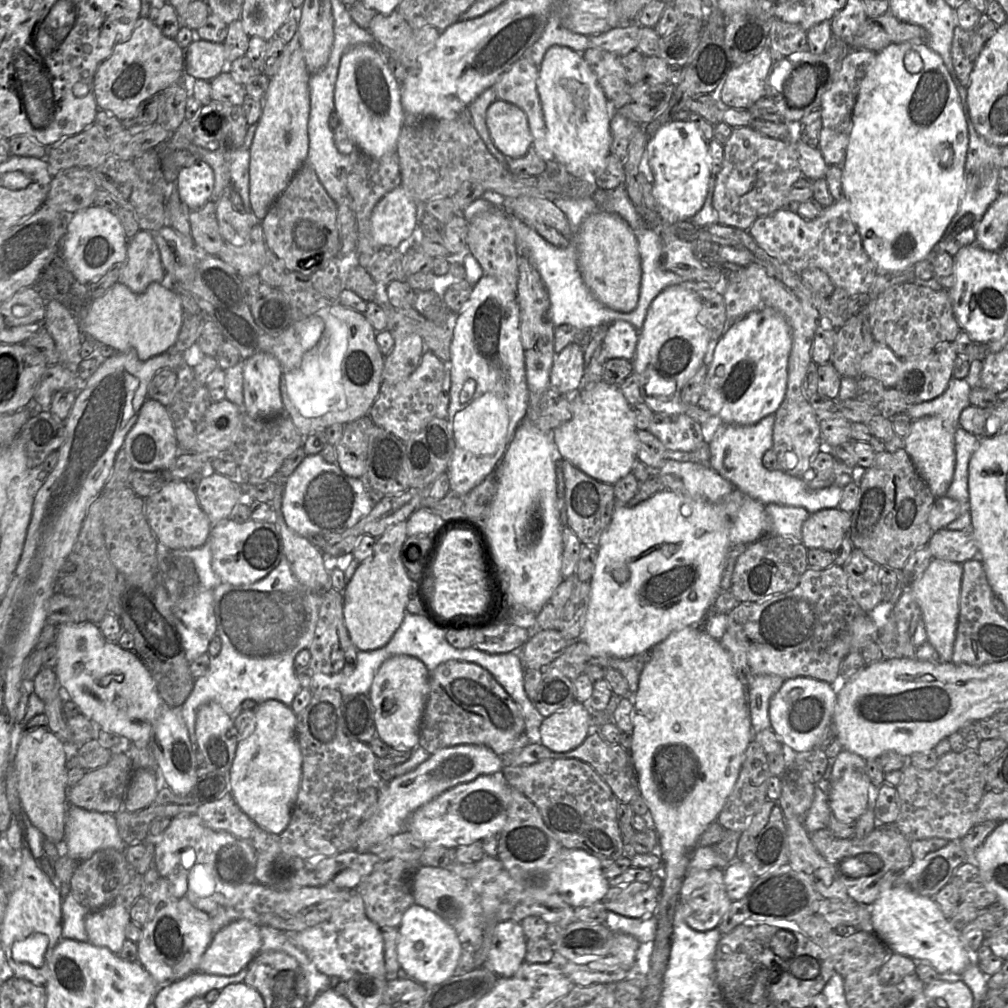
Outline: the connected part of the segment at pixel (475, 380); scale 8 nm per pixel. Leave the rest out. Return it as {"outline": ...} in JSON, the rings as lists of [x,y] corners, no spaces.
{"outline":[[[485,274],[457,314],[450,371],[447,421],[454,450],[447,473],[450,490],[465,495],[493,475],[529,406],[517,294],[495,277]]]}

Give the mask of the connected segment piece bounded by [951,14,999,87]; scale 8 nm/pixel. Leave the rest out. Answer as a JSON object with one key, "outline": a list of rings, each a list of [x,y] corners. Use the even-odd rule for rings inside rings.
{"outline":[[[981,14],[973,28],[969,30],[958,26],[955,28],[951,57],[957,77],[963,86],[968,87],[976,60],[998,27],[987,14]]]}

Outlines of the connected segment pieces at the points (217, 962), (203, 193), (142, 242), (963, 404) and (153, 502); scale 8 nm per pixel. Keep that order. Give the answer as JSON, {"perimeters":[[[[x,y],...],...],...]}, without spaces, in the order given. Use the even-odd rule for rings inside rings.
{"perimeters":[[[[245,919],[233,921],[213,935],[196,972],[236,975],[261,952],[261,945],[260,927]]],[[[200,159],[178,171],[176,178],[178,195],[190,211],[202,208],[211,200],[213,187],[214,172],[206,162]]],[[[140,230],[128,241],[127,257],[121,265],[118,282],[124,284],[134,293],[144,292],[149,284],[153,282],[169,283],[152,232]]],[[[951,377],[945,390],[932,400],[910,405],[905,414],[912,420],[926,416],[939,416],[949,421],[953,428],[959,427],[959,417],[969,406],[971,387],[965,379]]],[[[169,480],[160,490],[147,497],[145,515],[157,540],[171,551],[205,545],[213,527],[199,505],[195,491],[184,480]]]]}

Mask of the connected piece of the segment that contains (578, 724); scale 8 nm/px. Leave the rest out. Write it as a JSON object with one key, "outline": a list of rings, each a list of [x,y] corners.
{"outline":[[[573,702],[544,718],[539,743],[553,752],[568,752],[583,743],[594,729],[594,714],[586,704]]]}

